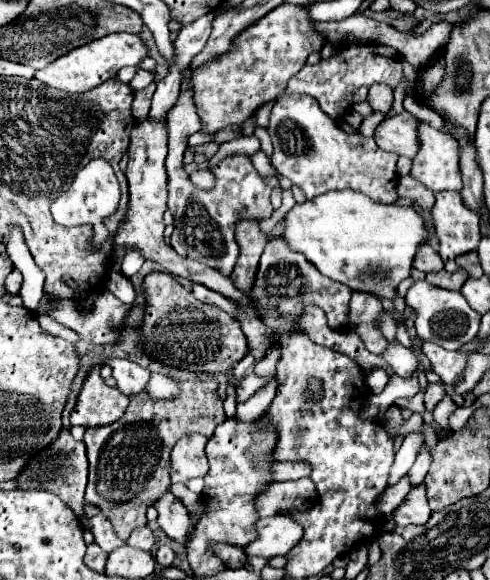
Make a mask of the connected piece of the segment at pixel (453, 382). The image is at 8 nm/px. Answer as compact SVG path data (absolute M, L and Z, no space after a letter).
M428 341L422 343L422 351L430 359L432 371L448 387L456 387L460 383L464 369L466 369L466 361L472 355L472 353L464 353L464 351L446 351L444 347L440 347L436 343L428 343Z

